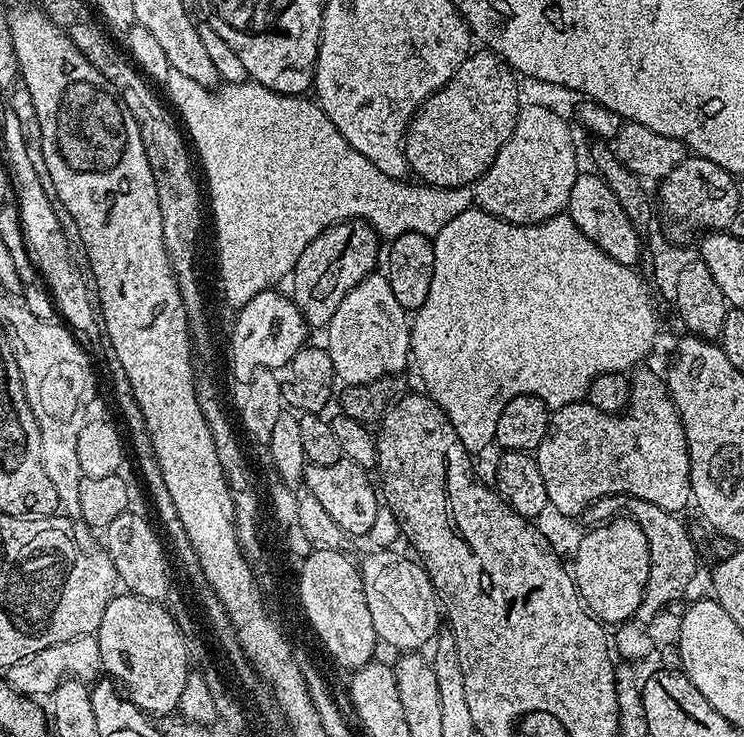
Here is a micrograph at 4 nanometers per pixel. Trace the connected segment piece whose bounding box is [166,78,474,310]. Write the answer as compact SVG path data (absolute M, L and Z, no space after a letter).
M179 78L169 79L166 88L167 99L170 104L172 99L171 107L178 116L180 111L195 155L198 160L200 155L204 172L208 175L208 188L212 191L212 220L216 223L220 288L232 310L239 310L259 292L279 285L276 284L279 280L287 281L296 271L296 263L305 250L330 227L363 222L381 238L395 238L411 232L434 238L446 222L473 207L471 187L434 188L404 184L408 182L382 174L378 166L362 158L362 154L358 154L358 150L338 134L334 122L326 118L320 105L303 95L271 92L255 82L224 84L219 90L209 90L198 86L198 82Z

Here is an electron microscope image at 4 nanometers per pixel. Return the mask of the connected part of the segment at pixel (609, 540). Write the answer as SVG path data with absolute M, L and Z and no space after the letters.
M628 517L614 518L588 531L572 560L580 599L599 622L608 626L625 623L635 615L649 580L649 543L642 528Z

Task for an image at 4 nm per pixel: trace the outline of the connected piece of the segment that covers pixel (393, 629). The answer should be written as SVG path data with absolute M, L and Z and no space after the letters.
M372 550L359 561L363 590L374 623L377 639L398 649L398 652L419 651L439 633L442 608L428 572L422 564L410 561L394 550Z

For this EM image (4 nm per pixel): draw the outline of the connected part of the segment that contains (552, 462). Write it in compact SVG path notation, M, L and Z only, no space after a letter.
M648 366L637 367L631 373L628 406L622 414L603 412L587 402L557 408L551 413L546 438L542 438L534 455L546 486L548 503L554 510L562 510L562 514L580 518L596 500L607 496L642 498L673 514L683 513L683 508L690 504L690 458L680 415L668 394L667 383L644 367Z

